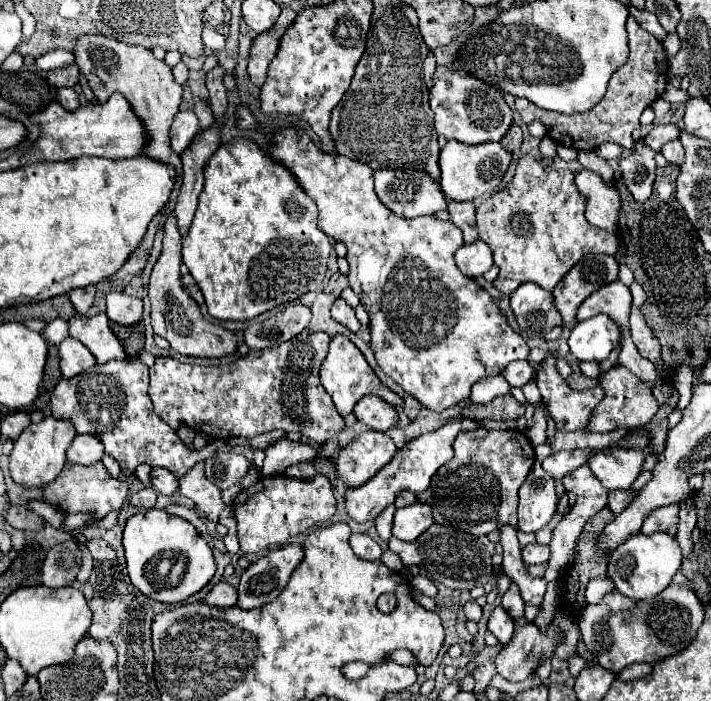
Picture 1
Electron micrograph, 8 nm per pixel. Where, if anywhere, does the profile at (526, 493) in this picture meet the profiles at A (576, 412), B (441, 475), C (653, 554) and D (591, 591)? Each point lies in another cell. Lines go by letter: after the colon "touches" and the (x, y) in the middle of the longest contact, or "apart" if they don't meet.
A: apart
B: touches (518, 494)
C: apart
D: apart

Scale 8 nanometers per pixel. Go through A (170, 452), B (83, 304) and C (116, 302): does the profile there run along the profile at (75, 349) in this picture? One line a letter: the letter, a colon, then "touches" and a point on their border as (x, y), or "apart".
A: touches (79, 373)
B: apart
C: apart

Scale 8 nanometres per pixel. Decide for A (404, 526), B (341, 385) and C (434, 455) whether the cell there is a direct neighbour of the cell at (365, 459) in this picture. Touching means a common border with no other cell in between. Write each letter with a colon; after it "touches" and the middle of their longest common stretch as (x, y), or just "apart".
A: apart
B: apart
C: touches (374, 474)

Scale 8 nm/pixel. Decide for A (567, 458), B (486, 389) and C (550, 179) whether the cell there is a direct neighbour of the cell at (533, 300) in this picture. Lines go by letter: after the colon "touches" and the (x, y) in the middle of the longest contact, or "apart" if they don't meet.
A: apart
B: apart
C: touches (534, 283)

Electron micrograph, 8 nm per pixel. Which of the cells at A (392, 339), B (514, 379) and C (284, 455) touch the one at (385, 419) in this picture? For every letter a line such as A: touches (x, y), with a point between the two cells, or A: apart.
A: apart
B: apart
C: apart

